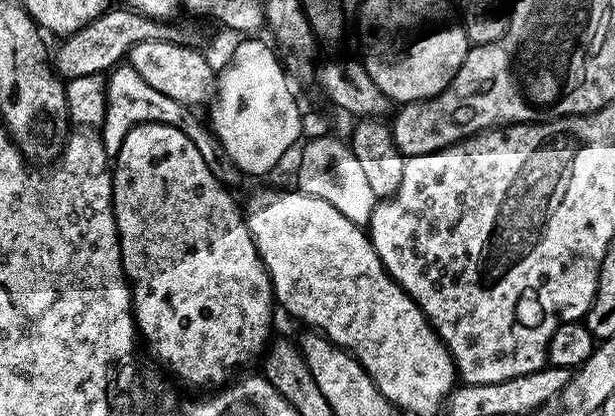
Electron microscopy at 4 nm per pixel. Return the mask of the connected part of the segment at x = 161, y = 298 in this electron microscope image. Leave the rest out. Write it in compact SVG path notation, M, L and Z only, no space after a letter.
M143 122L130 128L130 132L126 132L126 138L122 140L122 148L114 155L112 211L120 237L120 259L124 265L124 276L132 287L132 316L136 320L136 329L139 337L143 341L145 338L149 348L164 361L165 368L173 370L188 386L223 387L229 381L228 373L235 366L244 366L251 358L259 359L270 342L268 333L272 330L272 306L274 310L272 281L268 279L268 270L262 264L248 231L245 211L232 199L232 193L229 187L216 179L214 172L210 172L206 160L202 160L202 152L194 148L194 140L190 140L190 136L186 136L178 128L161 122Z

